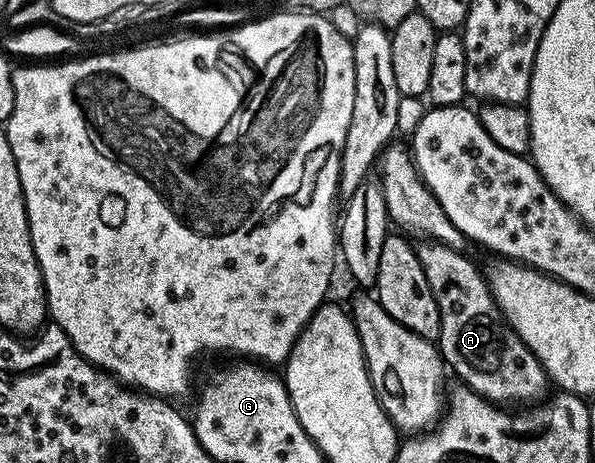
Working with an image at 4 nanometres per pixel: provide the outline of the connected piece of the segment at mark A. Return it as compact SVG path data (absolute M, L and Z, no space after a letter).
M434 241L420 244L417 247L419 260L439 306L441 325L437 346L446 366L452 372L455 370L471 390L497 405L515 405L511 403L518 399L542 400L548 394L547 370L510 323L501 318L484 272L482 275L463 251L454 251Z

